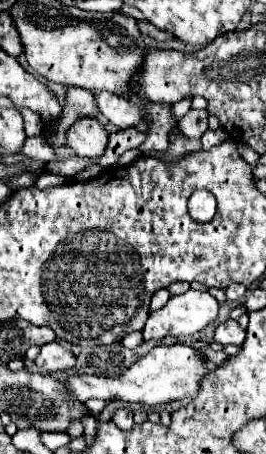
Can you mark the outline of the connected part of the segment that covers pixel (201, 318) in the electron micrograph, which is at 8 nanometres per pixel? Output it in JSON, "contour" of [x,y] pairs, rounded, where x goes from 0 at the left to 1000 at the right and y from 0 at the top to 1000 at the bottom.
{"contour":[[[714,637],[692,650],[647,650],[632,667],[571,685],[541,725],[534,747],[617,747],[624,738],[729,738],[820,698],[820,663],[774,641]]]}

